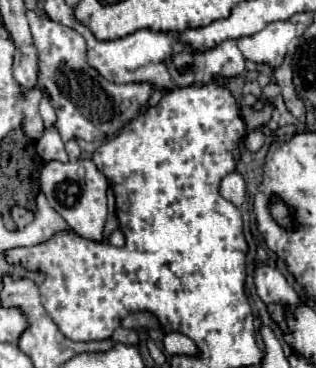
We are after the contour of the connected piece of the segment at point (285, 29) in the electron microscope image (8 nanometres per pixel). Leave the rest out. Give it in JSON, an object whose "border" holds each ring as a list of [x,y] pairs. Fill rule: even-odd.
{"border":[[[275,21],[269,23],[263,31],[241,37],[239,49],[245,55],[247,61],[253,61],[257,65],[265,63],[271,69],[277,69],[285,55],[287,55],[289,43],[297,37],[297,25],[291,21]]]}

